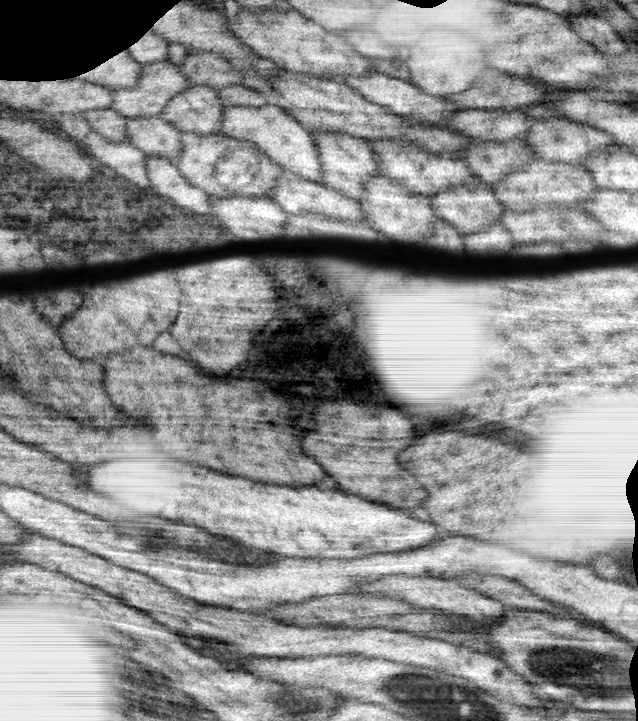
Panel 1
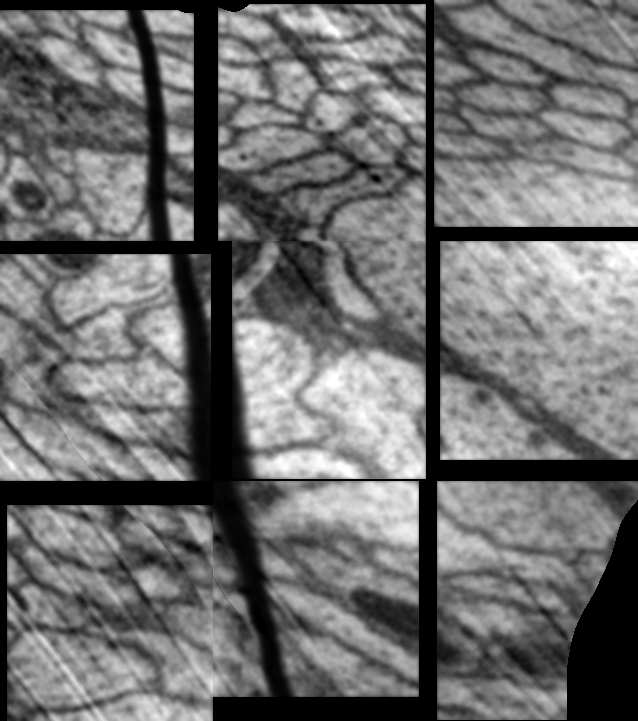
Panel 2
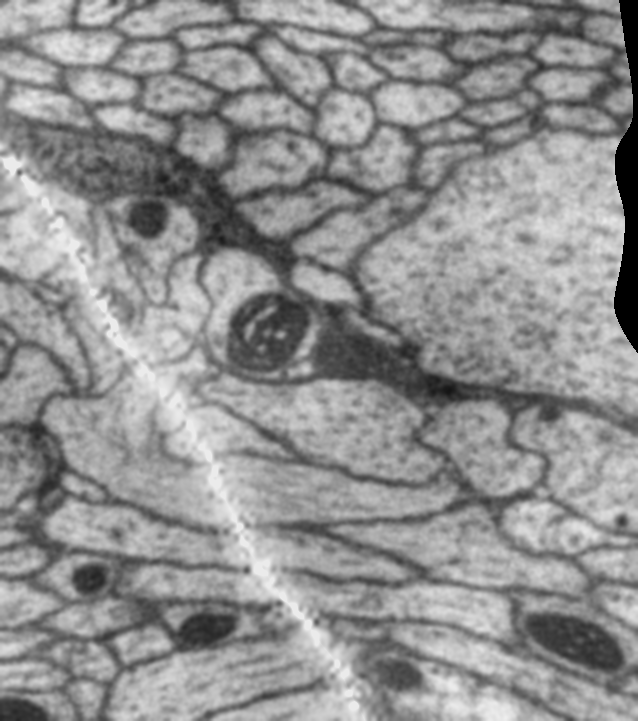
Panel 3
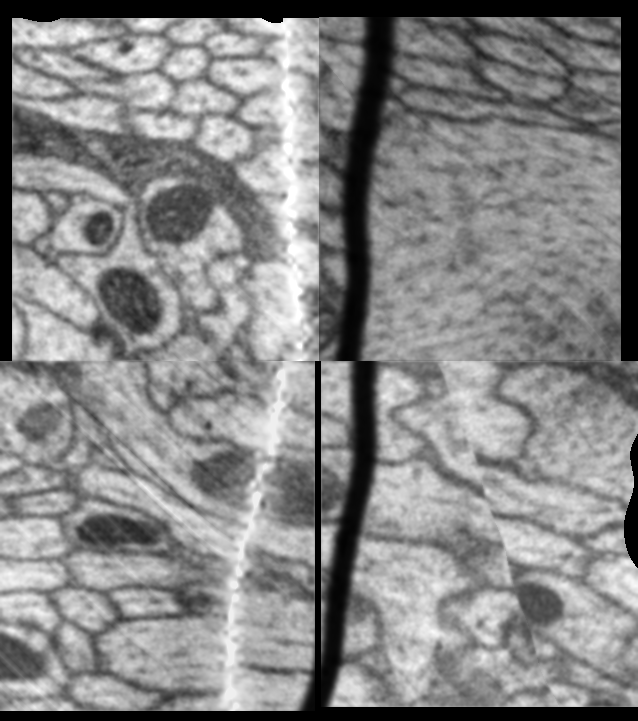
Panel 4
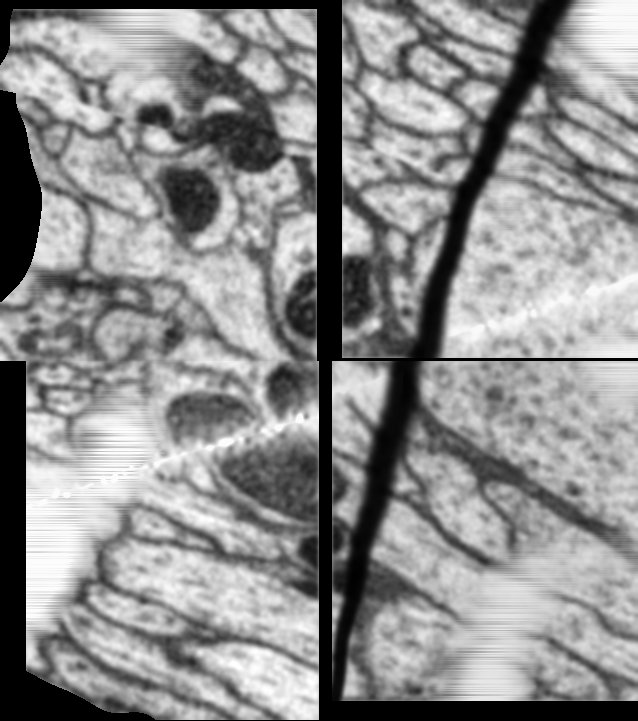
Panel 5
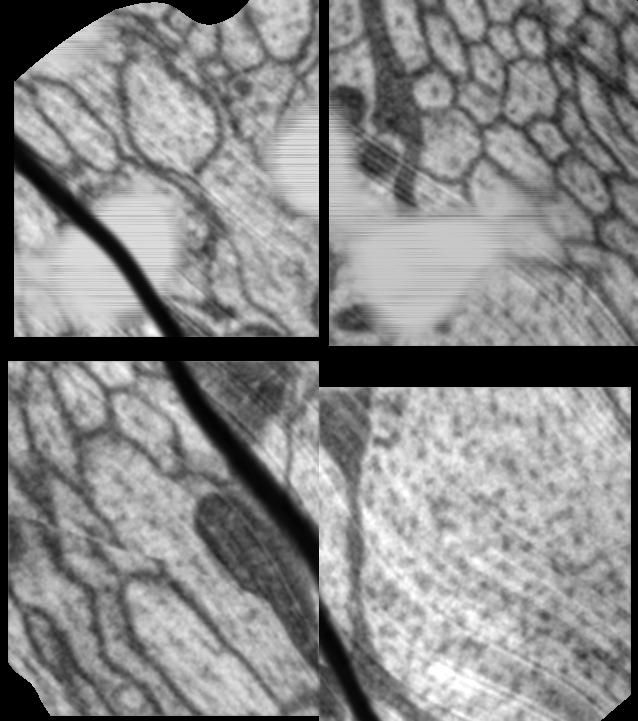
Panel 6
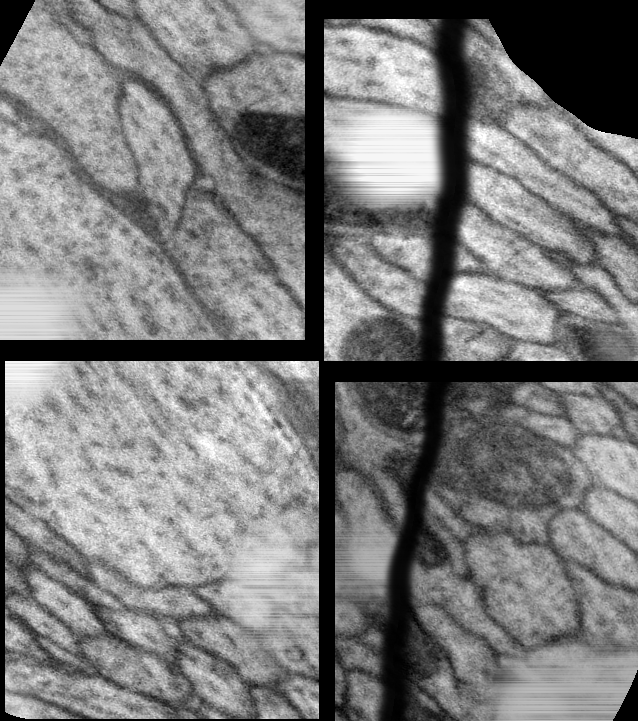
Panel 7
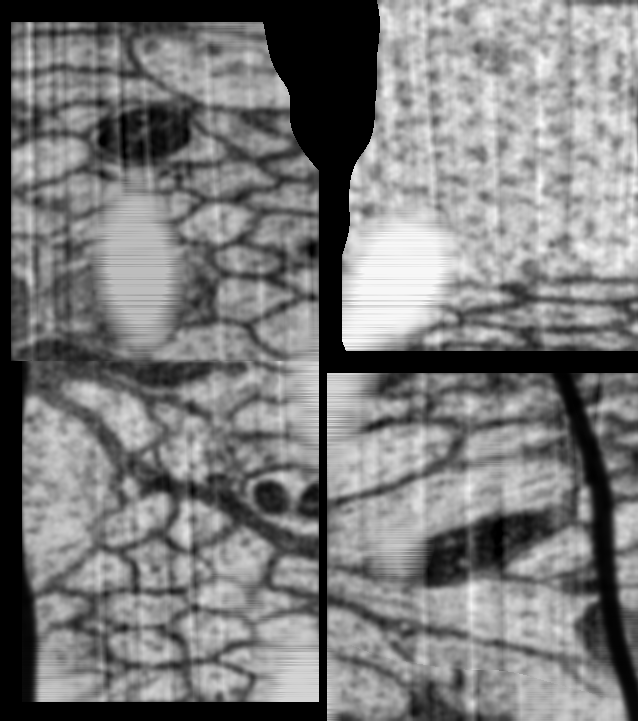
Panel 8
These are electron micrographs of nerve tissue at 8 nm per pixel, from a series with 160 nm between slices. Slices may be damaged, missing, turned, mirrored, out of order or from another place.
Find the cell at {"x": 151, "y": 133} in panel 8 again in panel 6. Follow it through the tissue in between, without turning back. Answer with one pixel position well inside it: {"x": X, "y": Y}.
{"x": 36, "y": 227}

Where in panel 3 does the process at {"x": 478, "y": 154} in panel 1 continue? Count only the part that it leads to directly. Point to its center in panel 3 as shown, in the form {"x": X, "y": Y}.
{"x": 418, "y": 62}

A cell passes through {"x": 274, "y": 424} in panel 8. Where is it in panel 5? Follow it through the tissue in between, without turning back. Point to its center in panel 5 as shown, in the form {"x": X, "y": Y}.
{"x": 95, "y": 163}

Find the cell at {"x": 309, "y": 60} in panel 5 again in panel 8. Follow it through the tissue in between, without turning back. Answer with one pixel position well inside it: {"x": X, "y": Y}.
{"x": 267, "y": 602}

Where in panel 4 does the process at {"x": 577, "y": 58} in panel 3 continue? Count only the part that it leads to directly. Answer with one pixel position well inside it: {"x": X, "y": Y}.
{"x": 498, "y": 47}

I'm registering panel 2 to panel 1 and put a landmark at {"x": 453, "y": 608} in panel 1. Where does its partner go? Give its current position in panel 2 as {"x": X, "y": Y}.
{"x": 384, "y": 575}

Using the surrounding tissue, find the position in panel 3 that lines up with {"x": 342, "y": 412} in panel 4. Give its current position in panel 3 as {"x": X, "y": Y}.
{"x": 319, "y": 435}

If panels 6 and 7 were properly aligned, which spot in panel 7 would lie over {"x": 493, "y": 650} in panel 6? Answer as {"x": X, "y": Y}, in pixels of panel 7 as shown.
{"x": 49, "y": 251}

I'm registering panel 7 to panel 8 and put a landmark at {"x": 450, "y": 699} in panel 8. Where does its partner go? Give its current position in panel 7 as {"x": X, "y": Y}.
{"x": 148, "y": 207}

